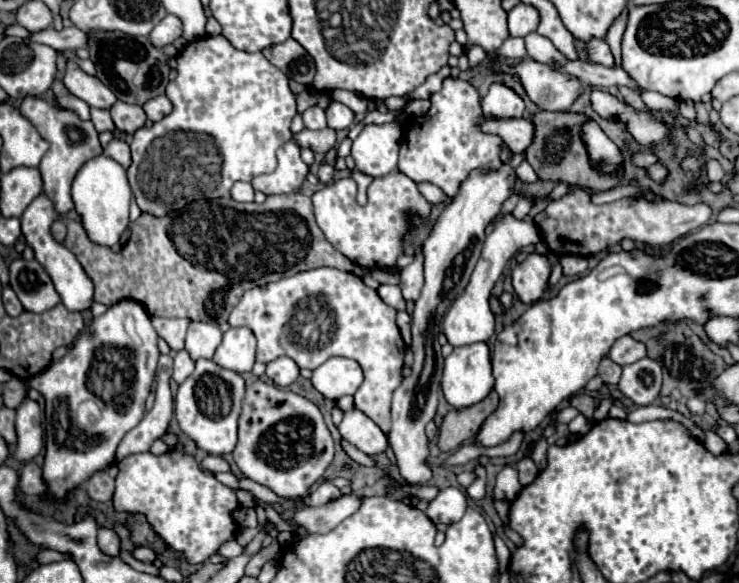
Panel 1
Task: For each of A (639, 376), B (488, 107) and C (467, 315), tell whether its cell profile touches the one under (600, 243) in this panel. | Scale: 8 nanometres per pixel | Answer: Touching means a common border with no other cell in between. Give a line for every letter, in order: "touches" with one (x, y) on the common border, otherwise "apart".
A: apart
B: apart
C: touches (538, 228)

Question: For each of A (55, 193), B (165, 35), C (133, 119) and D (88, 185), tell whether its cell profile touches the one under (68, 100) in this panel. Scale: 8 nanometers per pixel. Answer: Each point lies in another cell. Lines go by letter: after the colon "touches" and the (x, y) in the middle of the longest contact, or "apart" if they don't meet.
A: touches (70, 110)
B: apart
C: apart
D: apart

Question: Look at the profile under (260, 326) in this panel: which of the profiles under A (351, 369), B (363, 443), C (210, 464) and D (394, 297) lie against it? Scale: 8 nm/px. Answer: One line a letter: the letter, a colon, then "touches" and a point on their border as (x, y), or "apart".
A: touches (348, 358)
B: touches (371, 419)
C: apart
D: touches (385, 302)

